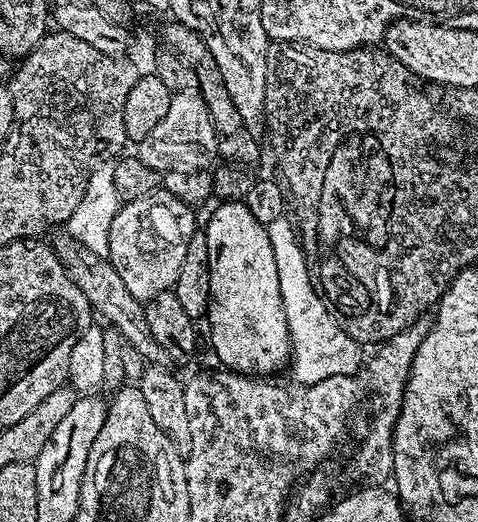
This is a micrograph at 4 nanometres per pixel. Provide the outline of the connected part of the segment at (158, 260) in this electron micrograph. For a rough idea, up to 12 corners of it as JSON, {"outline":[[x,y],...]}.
{"outline":[[163,189],[121,206],[106,257],[147,301],[175,288],[198,229]]}

